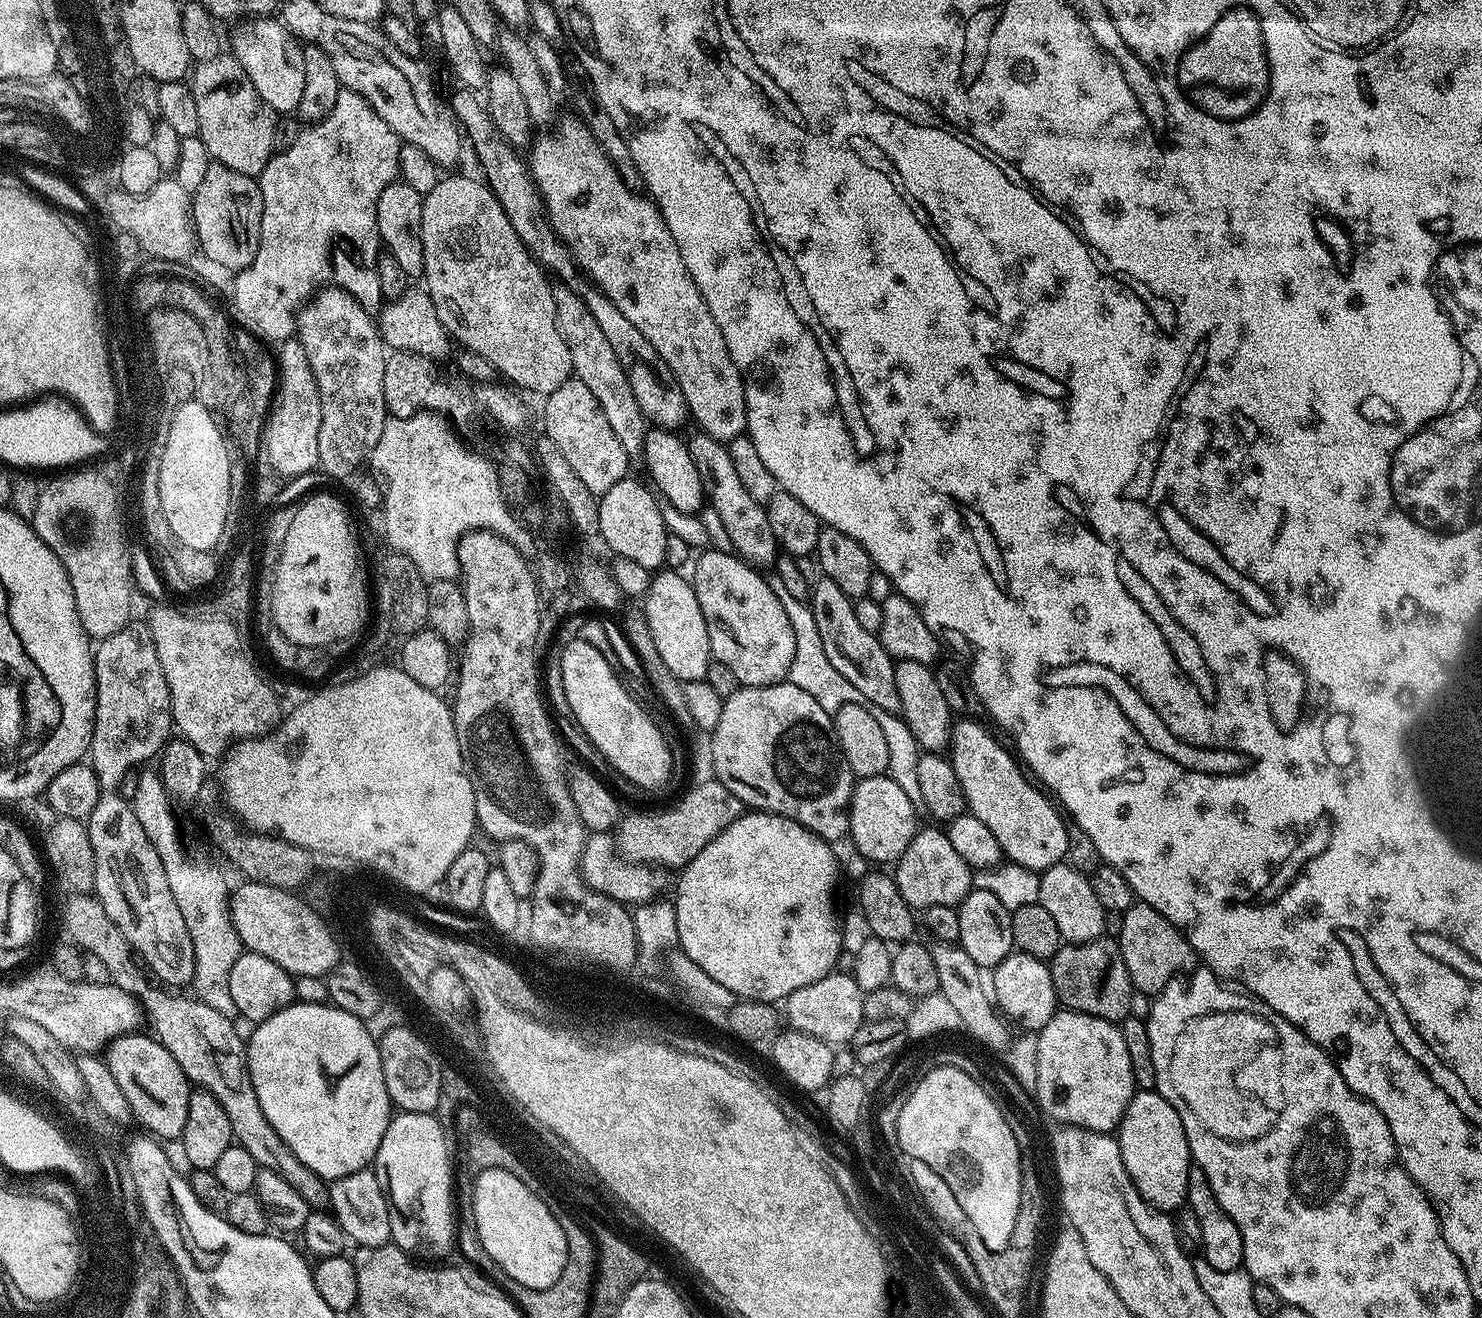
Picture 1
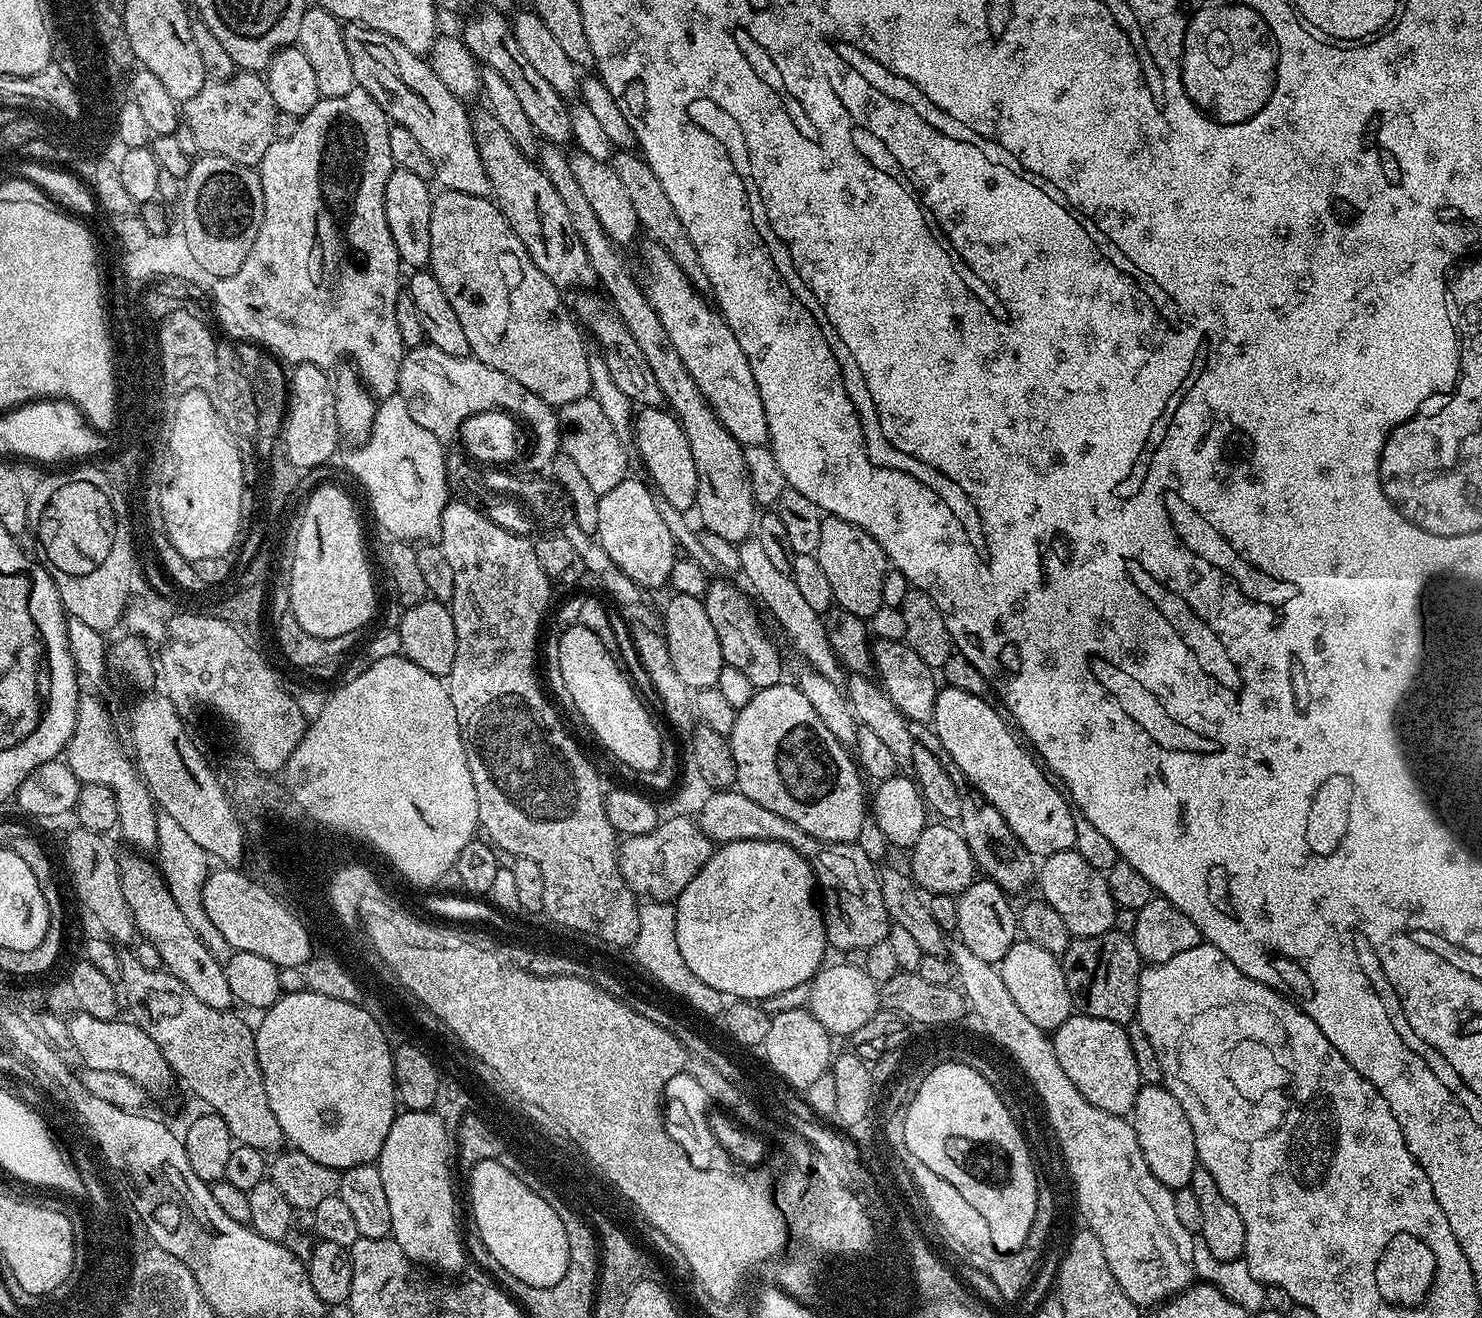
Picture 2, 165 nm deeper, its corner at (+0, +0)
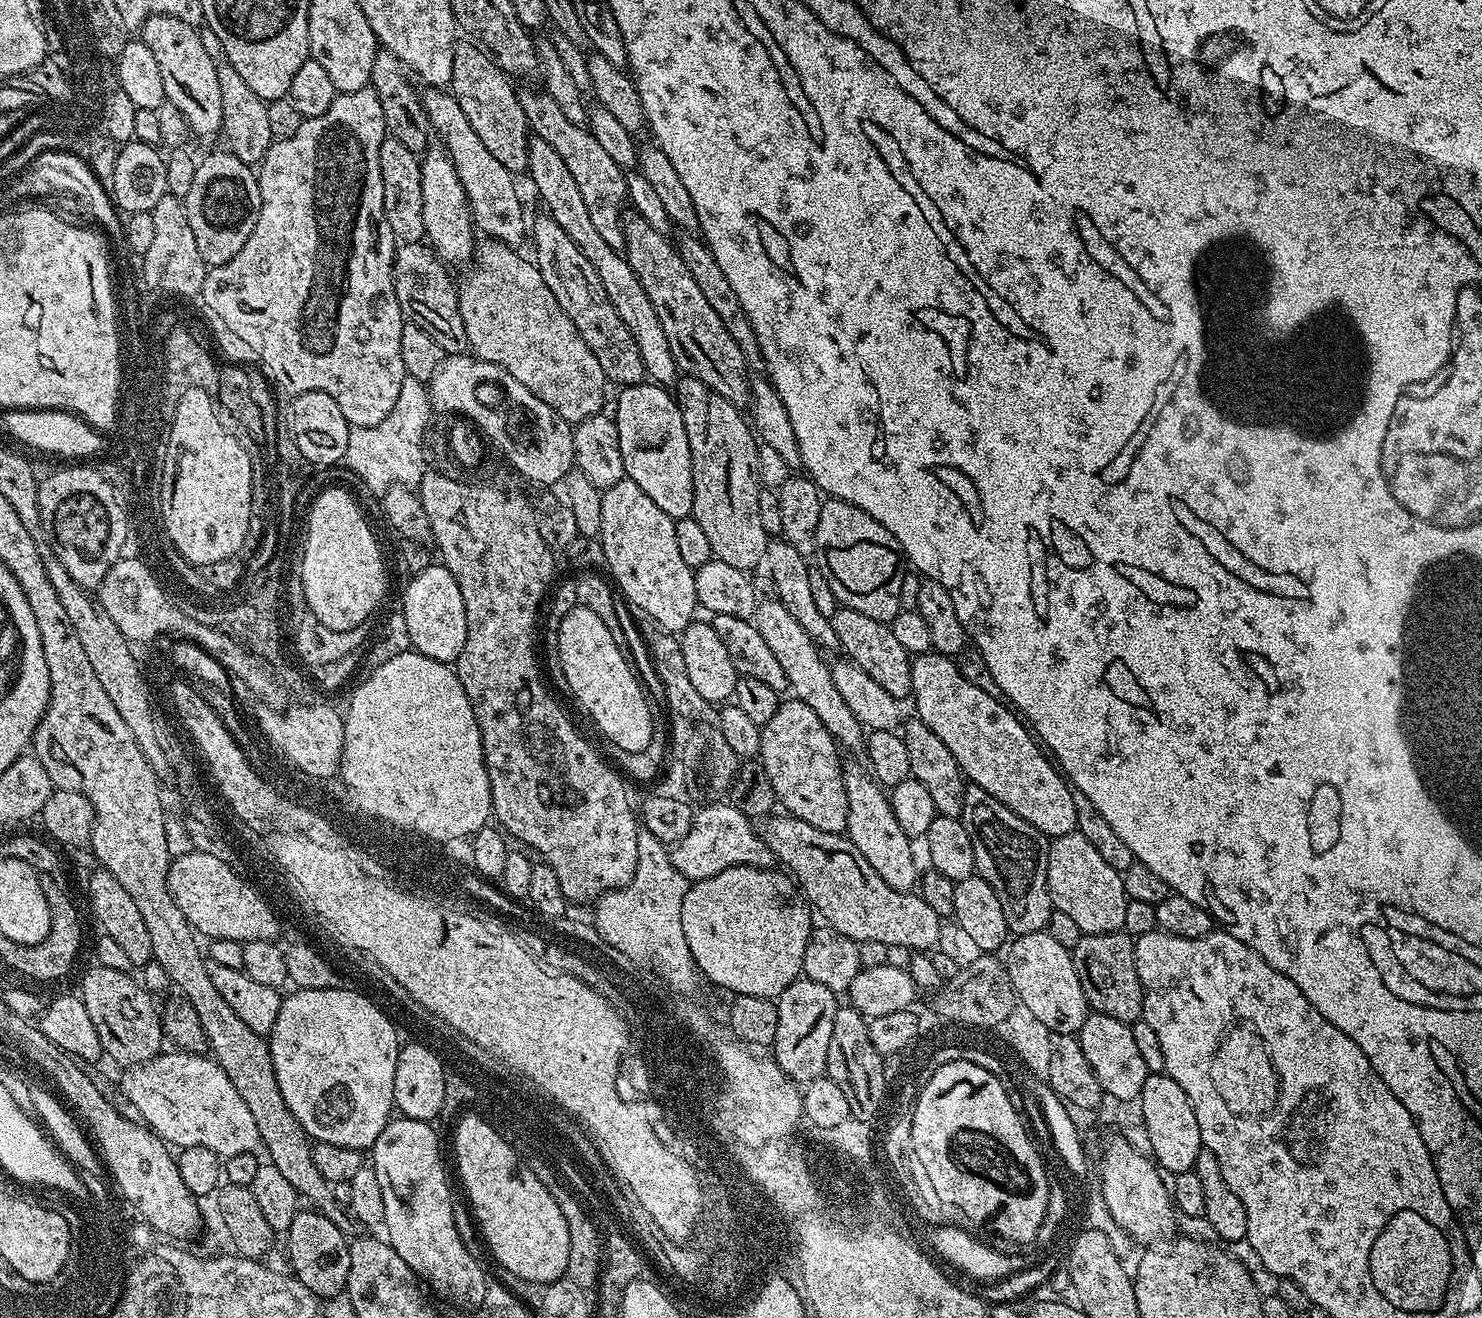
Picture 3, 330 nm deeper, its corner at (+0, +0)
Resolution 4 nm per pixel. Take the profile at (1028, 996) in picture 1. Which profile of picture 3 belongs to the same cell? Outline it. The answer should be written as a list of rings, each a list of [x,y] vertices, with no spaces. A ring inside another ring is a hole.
[[[1045,930],[1043,932],[1015,937],[1011,941],[1007,952],[1006,967],[1008,977],[1012,983],[1012,989],[1016,992],[1017,1001],[1019,1001],[1023,1008],[1030,1010],[1038,1018],[1038,1022],[1042,1022],[1043,1026],[1046,1026],[1051,1033],[1079,1033],[1082,1022],[1086,1022],[1086,1018],[1090,1014],[1090,1009],[1086,1002],[1086,994],[1082,994],[1082,982],[1078,982],[1078,970],[1074,970],[1074,962],[1072,961],[1070,949],[1062,946],[1062,942],[1057,942]]]

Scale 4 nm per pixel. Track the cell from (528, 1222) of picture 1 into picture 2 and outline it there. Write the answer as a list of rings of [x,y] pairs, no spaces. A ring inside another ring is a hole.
[[[495,1160],[478,1162],[470,1172],[468,1196],[472,1199],[471,1219],[480,1232],[486,1249],[514,1277],[529,1286],[554,1287],[566,1274],[570,1247],[566,1229],[545,1199],[532,1196],[520,1180],[512,1180]]]

